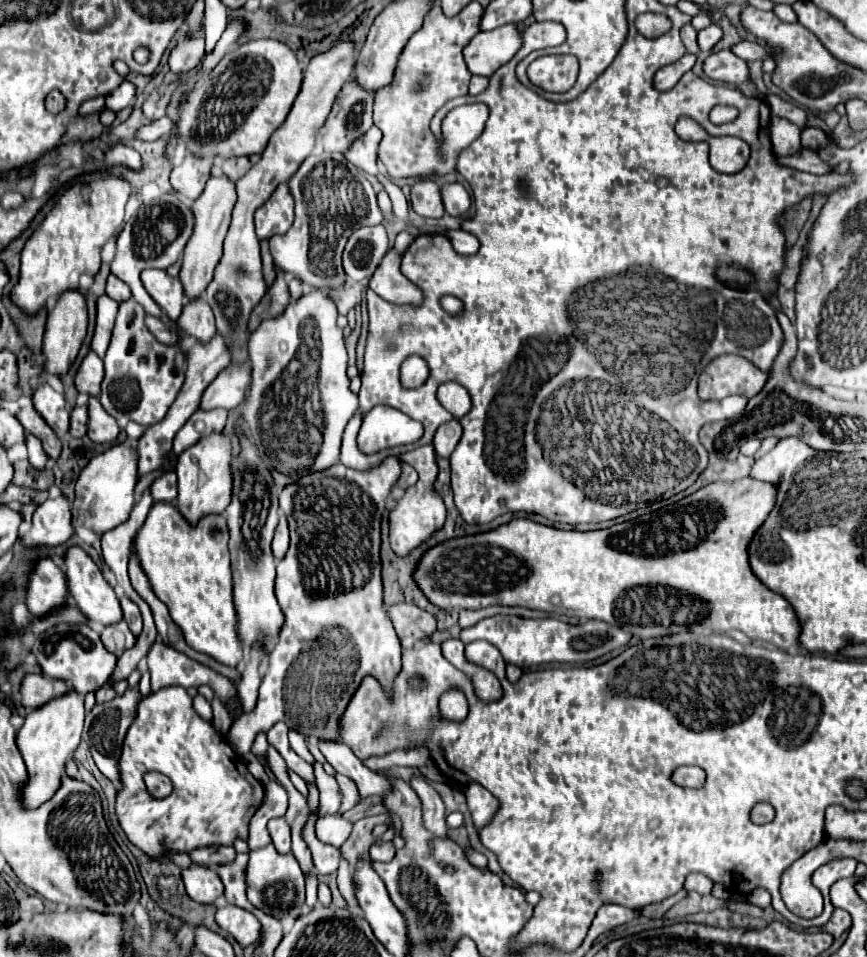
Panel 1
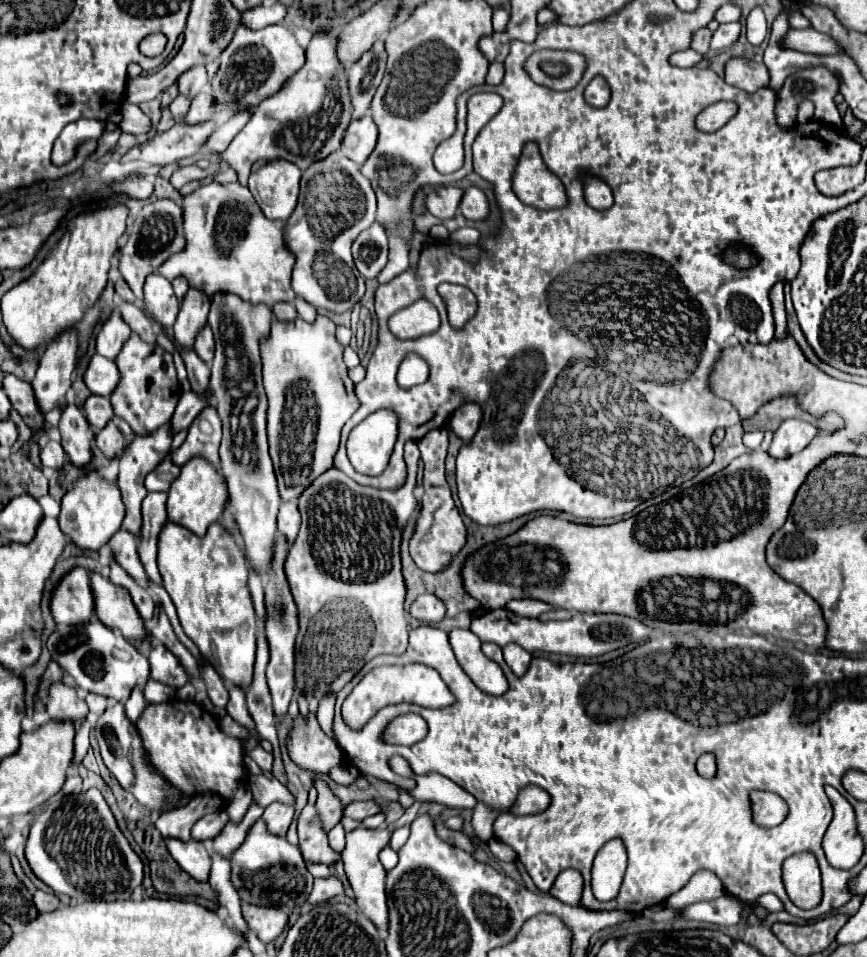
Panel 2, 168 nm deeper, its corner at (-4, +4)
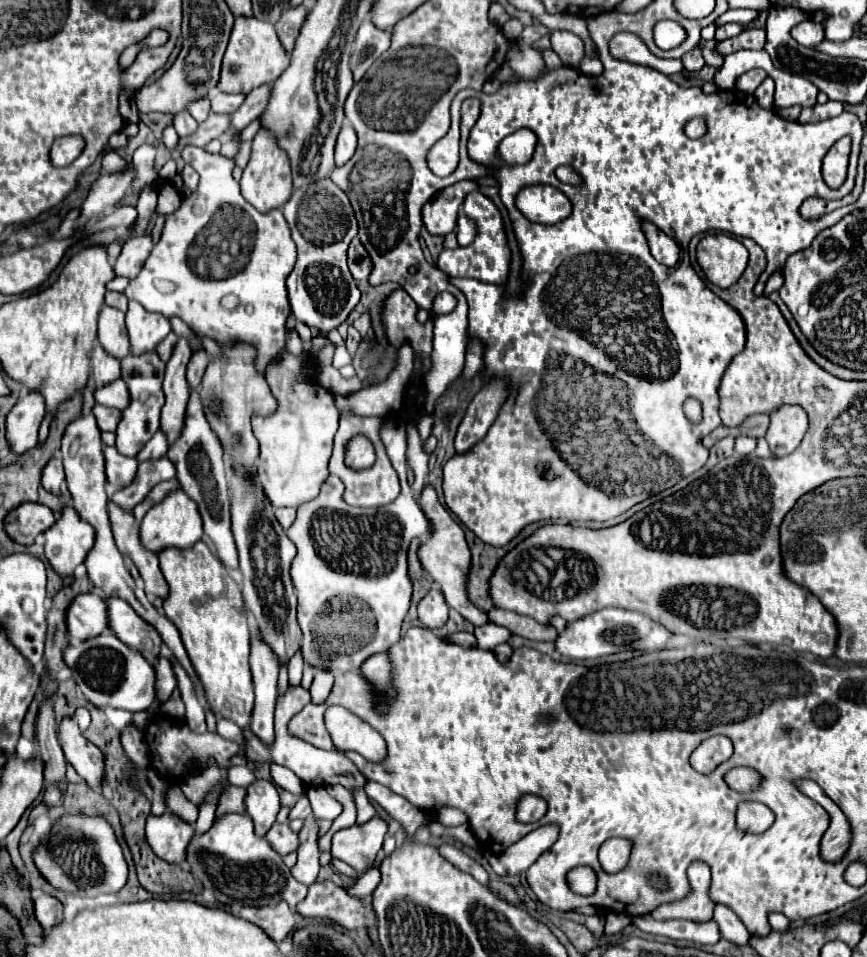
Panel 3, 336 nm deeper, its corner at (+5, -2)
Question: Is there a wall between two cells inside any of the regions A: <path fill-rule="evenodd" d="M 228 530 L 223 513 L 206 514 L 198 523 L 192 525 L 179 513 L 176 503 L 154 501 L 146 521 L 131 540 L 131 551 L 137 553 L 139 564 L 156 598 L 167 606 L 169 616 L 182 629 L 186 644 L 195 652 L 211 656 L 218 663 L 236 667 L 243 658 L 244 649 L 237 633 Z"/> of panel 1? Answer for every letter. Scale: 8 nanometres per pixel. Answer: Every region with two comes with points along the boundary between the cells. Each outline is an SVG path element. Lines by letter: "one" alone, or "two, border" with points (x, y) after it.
A: one

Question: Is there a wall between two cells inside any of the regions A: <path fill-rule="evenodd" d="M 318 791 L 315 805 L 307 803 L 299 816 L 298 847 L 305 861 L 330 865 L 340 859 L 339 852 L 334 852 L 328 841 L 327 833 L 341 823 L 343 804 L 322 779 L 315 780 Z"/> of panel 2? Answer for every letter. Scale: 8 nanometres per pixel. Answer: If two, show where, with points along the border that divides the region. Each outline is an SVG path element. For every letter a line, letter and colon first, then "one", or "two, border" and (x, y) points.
A: two, border (315, 804), (321, 828), (326, 833)

